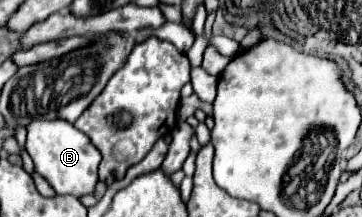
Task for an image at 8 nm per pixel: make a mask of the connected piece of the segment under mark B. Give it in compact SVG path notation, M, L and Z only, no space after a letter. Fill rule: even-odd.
M62 119L32 121L32 125L28 125L26 151L34 161L34 169L52 185L58 195L74 195L78 199L84 195L94 195L102 155L92 145L92 141L72 123Z

